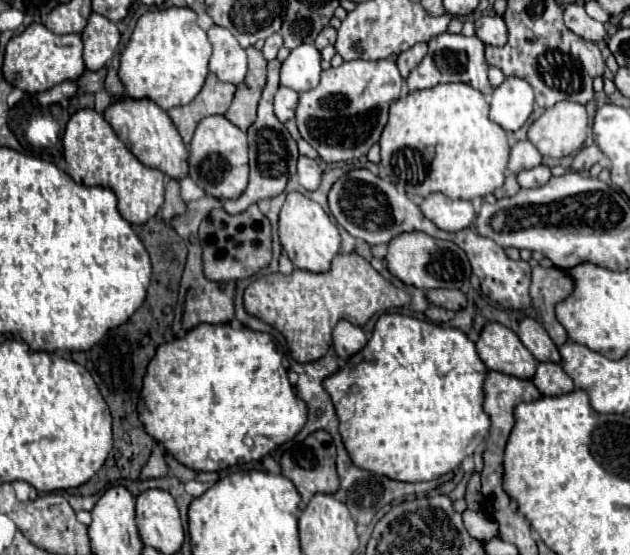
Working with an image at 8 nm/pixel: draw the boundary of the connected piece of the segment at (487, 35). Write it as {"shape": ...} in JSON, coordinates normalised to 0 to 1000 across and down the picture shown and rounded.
{"shape":[[[757,31],[754,34],[754,63],[776,81],[802,81],[802,41],[795,31]]]}

